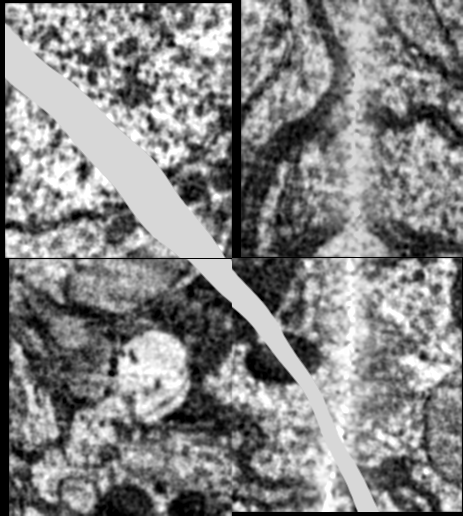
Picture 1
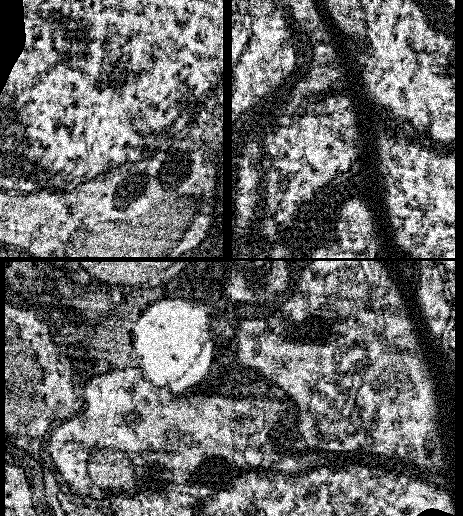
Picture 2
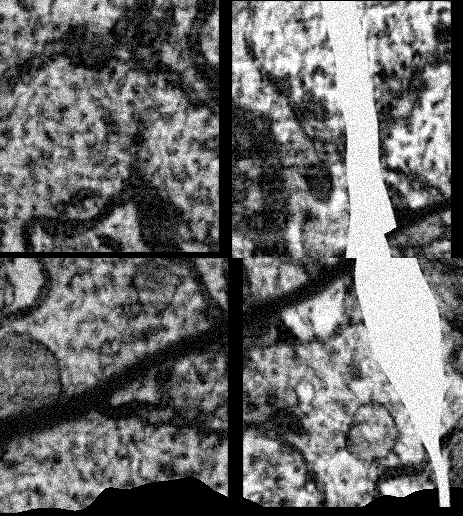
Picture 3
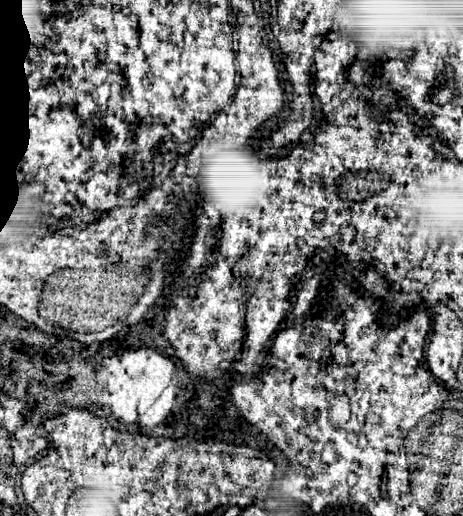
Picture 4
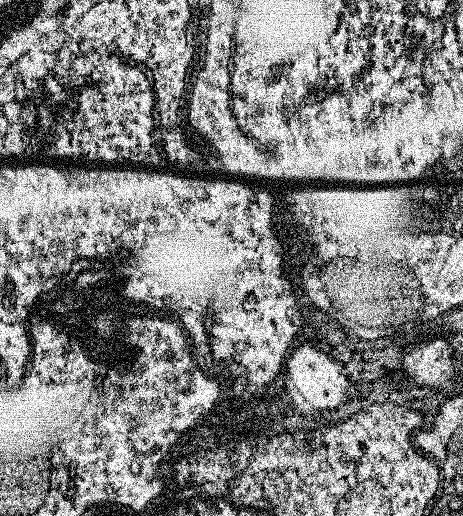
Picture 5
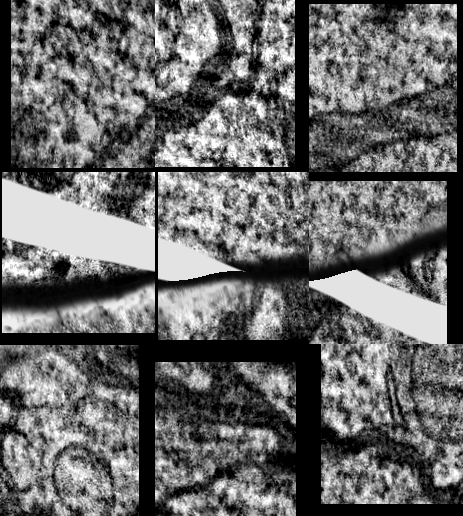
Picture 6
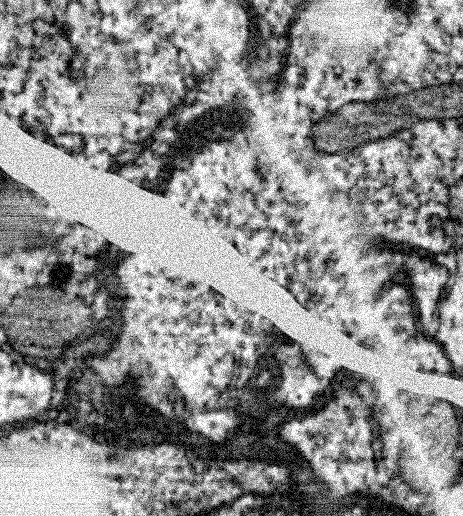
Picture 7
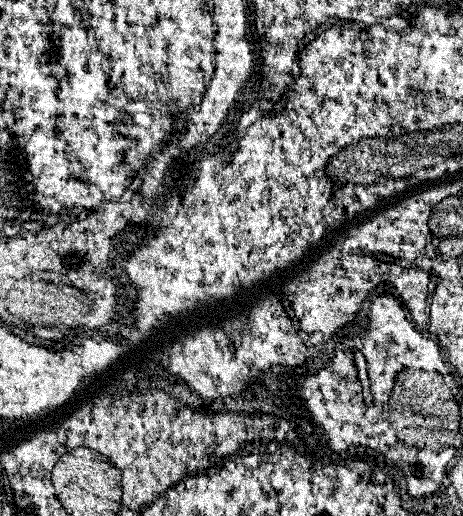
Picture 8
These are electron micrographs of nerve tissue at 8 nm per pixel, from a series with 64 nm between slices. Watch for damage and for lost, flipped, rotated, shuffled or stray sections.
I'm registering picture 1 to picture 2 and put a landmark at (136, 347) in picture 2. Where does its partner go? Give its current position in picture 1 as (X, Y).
(116, 378)

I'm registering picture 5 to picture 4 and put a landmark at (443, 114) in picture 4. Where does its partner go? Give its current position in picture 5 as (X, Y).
(23, 141)

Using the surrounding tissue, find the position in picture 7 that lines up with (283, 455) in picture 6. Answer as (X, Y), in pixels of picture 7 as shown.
(285, 491)

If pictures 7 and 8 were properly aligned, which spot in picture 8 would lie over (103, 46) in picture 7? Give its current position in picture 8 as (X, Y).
(96, 68)

